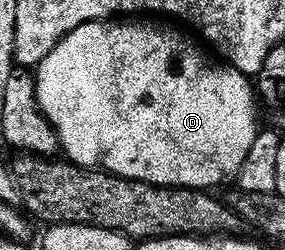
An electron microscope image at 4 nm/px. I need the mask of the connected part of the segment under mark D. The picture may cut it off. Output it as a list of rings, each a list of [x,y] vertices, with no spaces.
[[[96,19],[92,23],[78,25],[70,33],[66,33],[42,57],[42,61],[34,68],[36,76],[36,96],[42,113],[50,121],[54,133],[58,133],[58,141],[63,158],[79,167],[90,167],[108,171],[112,175],[121,175],[127,179],[137,179],[143,183],[155,183],[157,187],[199,187],[201,189],[216,189],[219,183],[231,180],[238,173],[242,161],[246,158],[250,144],[254,142],[258,130],[256,124],[256,107],[258,99],[254,94],[253,84],[249,76],[243,75],[235,67],[229,67],[223,61],[215,58],[207,59],[186,36],[164,23],[120,23],[124,21],[105,21]]]

